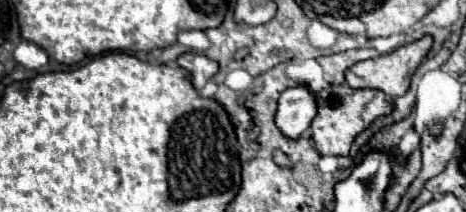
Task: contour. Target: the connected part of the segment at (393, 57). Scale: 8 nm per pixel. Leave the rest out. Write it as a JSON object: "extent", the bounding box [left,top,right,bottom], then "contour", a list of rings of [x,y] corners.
{"extent":[345,35,433,99],"contour":[[[425,35],[423,39],[419,39],[419,41],[415,41],[415,43],[409,43],[409,45],[403,45],[403,47],[399,47],[399,49],[391,51],[389,55],[381,55],[381,57],[375,57],[375,59],[359,61],[359,63],[355,63],[353,67],[349,67],[349,69],[345,71],[345,81],[347,81],[347,85],[353,87],[353,89],[369,87],[369,89],[379,89],[379,91],[383,91],[383,93],[389,95],[391,99],[401,97],[401,95],[407,93],[411,75],[413,75],[413,71],[417,69],[417,65],[423,61],[423,57],[427,55],[431,43],[433,43],[431,35]]]}

